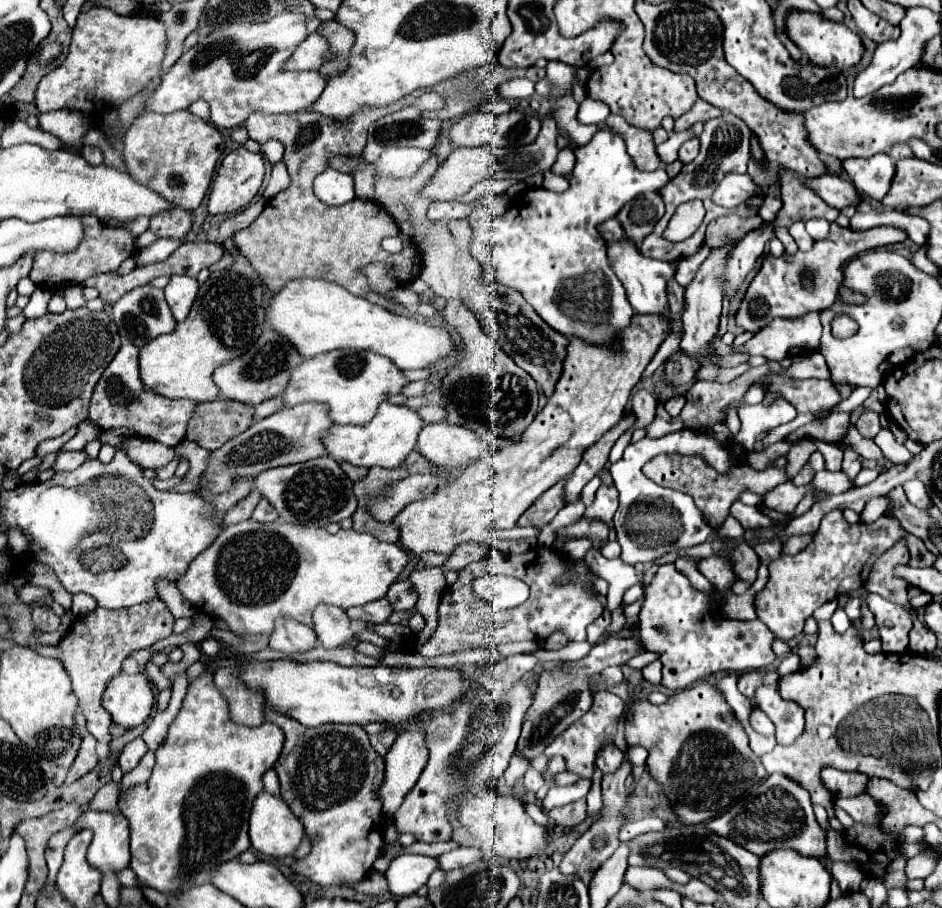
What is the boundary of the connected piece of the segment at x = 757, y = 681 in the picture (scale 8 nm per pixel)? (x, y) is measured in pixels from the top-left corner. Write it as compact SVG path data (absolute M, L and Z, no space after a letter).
M751 670L751 672L743 672L739 676L737 688L739 692L751 700L753 710L757 710L757 700L755 700L755 690L759 686L775 686L779 682L779 674L775 670L767 670L767 672L759 672L759 670Z

